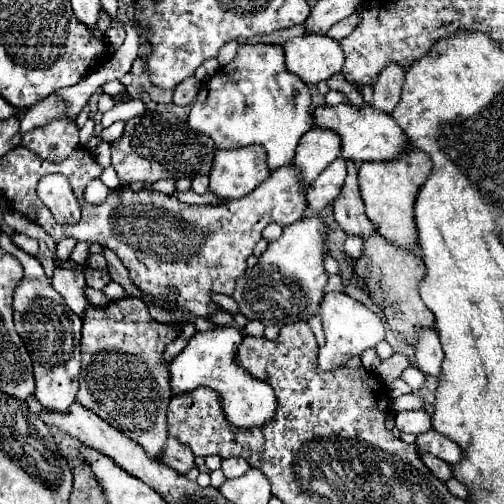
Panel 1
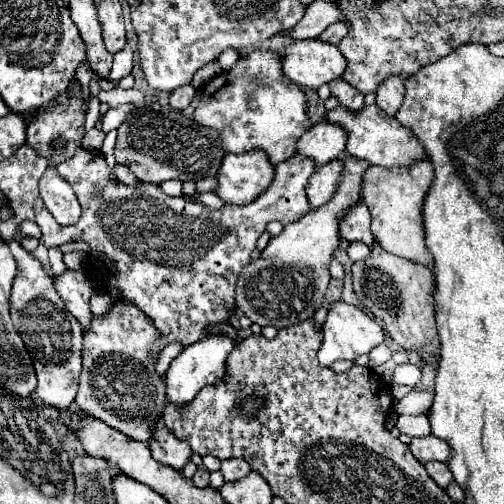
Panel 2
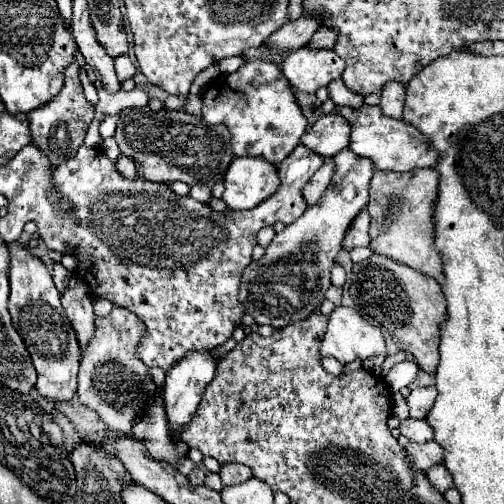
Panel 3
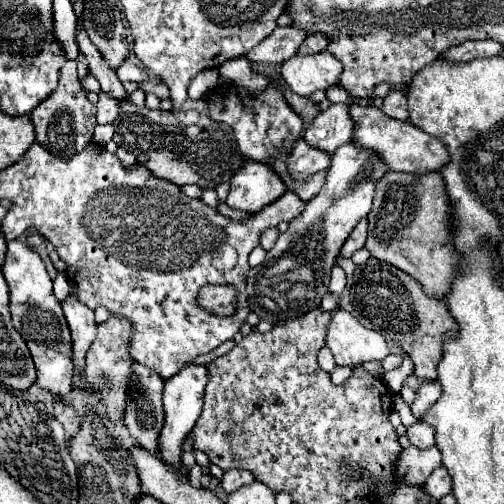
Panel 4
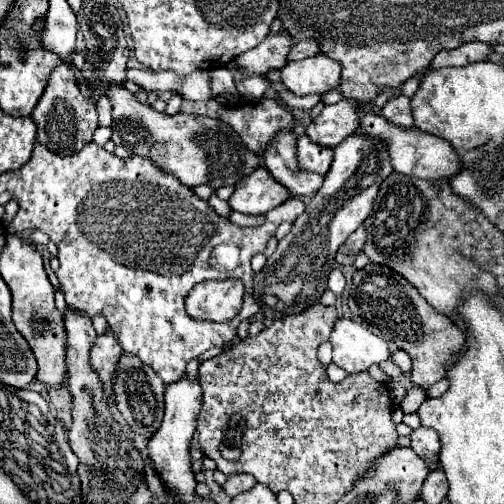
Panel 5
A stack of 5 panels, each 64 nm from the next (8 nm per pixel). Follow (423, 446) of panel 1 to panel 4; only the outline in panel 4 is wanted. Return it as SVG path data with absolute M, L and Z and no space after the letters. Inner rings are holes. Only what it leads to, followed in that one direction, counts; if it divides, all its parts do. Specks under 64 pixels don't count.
M408 446L400 452L394 464L394 476L402 484L420 486L432 474L434 468L440 466L440 452L436 446L418 450L416 446Z

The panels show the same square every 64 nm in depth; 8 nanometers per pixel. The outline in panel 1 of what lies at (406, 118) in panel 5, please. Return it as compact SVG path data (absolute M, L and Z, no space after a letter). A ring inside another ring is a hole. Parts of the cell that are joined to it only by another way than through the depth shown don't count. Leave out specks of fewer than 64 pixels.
M390 64L388 68L384 68L384 72L378 76L374 84L372 106L390 114L400 102L402 84L404 84L404 70L398 64Z

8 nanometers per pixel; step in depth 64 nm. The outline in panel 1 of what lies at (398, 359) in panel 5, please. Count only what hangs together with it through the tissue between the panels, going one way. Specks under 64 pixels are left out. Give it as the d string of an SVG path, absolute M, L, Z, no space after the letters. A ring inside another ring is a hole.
M408 366L408 368L400 374L400 378L402 378L406 384L410 384L414 392L418 392L418 390L424 386L424 374L422 374L418 368L414 368L414 366Z

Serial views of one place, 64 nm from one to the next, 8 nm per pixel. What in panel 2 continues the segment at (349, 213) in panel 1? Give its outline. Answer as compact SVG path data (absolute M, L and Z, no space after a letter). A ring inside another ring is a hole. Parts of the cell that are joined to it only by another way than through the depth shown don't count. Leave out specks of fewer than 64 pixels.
M356 204L348 216L344 216L344 224L340 226L342 238L348 242L364 242L366 246L374 244L374 236L370 232L370 212L366 204Z

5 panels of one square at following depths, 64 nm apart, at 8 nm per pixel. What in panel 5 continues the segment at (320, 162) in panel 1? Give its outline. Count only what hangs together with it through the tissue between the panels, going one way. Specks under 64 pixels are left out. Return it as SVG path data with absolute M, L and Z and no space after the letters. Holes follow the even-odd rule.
M342 98L340 102L326 106L320 112L320 116L306 128L306 134L312 138L312 142L334 148L348 134L354 134L358 128L358 102Z

